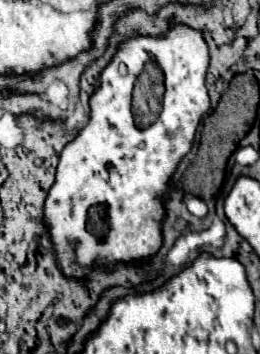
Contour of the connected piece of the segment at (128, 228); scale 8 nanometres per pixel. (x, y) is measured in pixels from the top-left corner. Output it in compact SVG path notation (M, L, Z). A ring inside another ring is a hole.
M174 23L170 25L164 37L154 37L154 35L126 37L118 45L110 63L102 69L98 77L100 83L96 91L90 95L90 119L60 153L56 183L52 185L44 207L44 221L48 223L58 263L66 275L86 277L88 271L96 265L108 265L118 261L128 263L132 259L154 255L160 249L162 245L160 221L164 219L162 195L168 189L168 181L178 161L190 151L200 119L210 109L210 97L204 83L208 71L208 59L210 59L208 53L210 53L208 43L200 29L194 29L184 23ZM148 59L154 59L162 67L166 93L162 99L162 111L158 119L152 125L140 129L132 115L132 87ZM94 205L102 205L106 213L108 229L102 233L92 233L88 229L90 207Z

